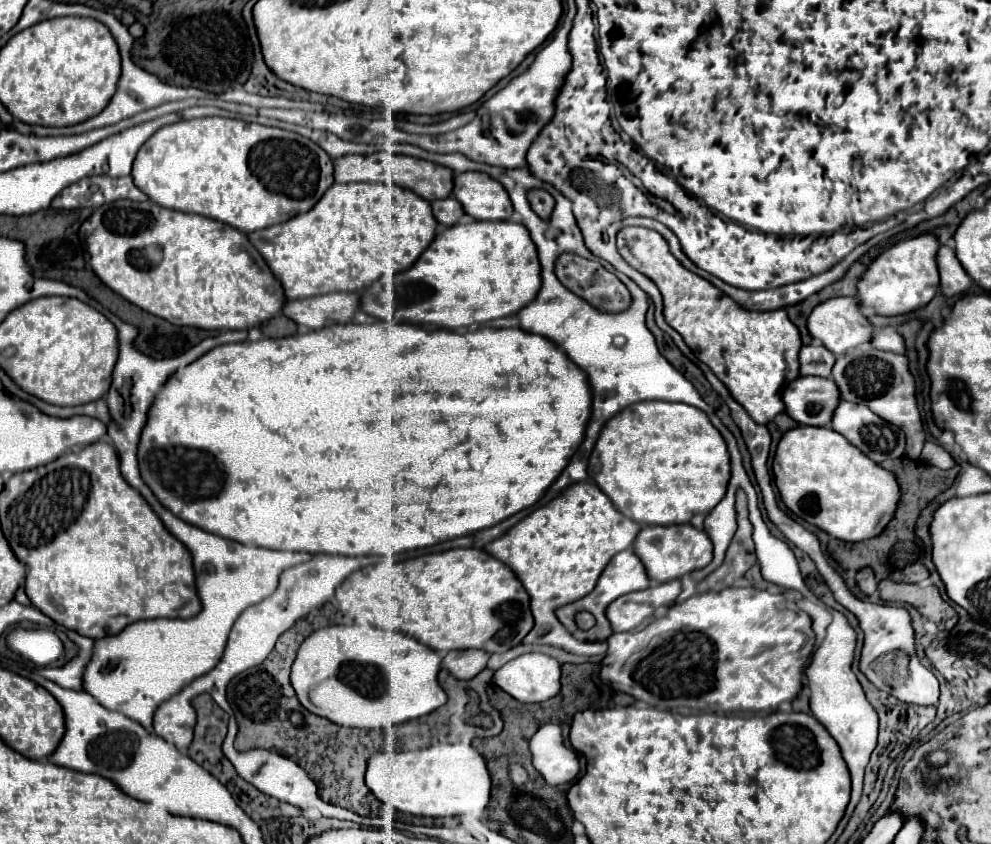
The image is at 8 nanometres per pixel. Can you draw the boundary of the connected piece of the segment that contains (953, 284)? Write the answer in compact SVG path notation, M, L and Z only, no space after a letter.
M941 246L937 250L937 268L939 268L939 276L941 276L941 290L945 296L955 296L959 292L965 292L971 286L967 272L959 264L959 260L951 248Z

